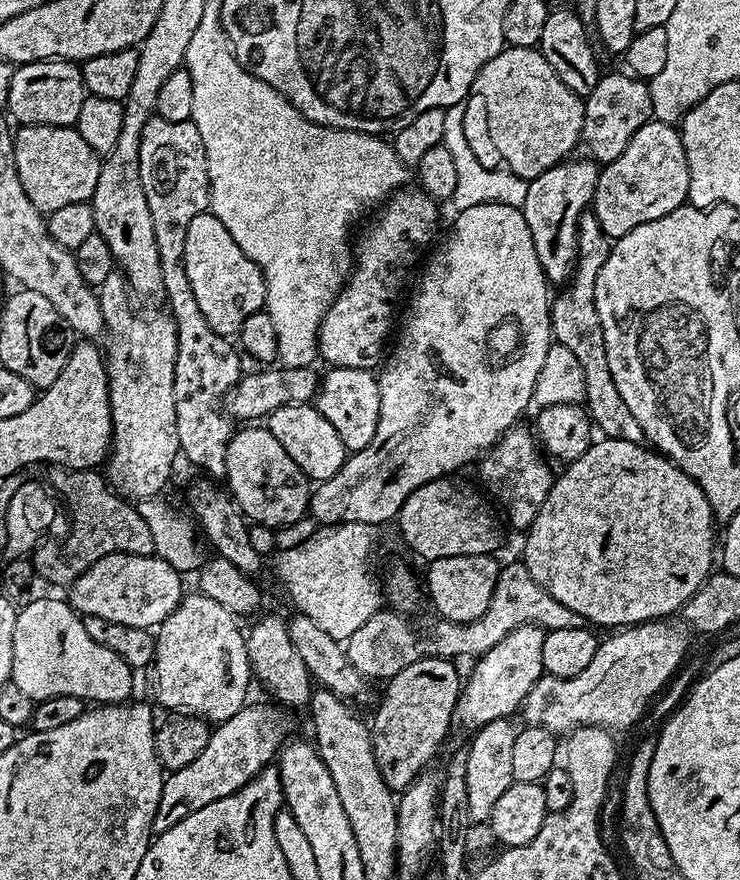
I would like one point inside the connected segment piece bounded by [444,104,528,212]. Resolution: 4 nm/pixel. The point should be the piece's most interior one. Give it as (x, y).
(477, 184)

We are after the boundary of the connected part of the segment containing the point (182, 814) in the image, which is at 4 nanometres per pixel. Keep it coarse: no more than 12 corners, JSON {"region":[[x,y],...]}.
{"region":[[251,704],[167,773],[153,833],[242,790],[289,739],[279,707]]}

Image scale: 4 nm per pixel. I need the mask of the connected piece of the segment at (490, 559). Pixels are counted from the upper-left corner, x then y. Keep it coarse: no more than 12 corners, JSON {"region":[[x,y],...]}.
{"region":[[495,555],[444,557],[428,567],[436,616],[486,614],[500,577]]}

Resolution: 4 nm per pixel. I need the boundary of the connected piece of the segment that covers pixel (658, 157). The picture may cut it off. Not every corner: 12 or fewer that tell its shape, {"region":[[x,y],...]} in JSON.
{"region":[[651,119],[600,169],[609,238],[688,199],[679,131]]}

